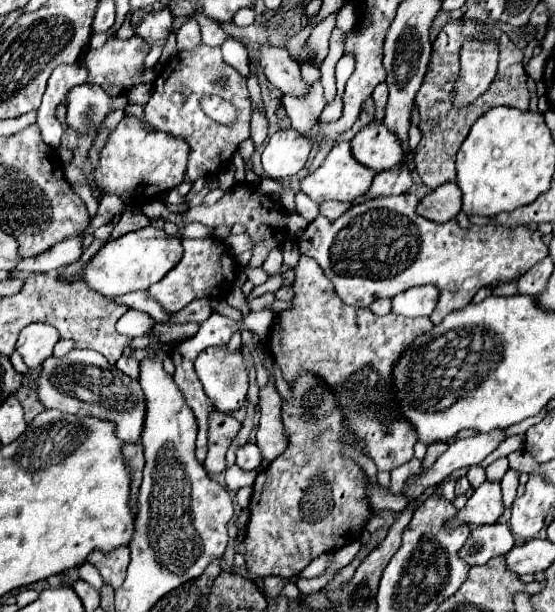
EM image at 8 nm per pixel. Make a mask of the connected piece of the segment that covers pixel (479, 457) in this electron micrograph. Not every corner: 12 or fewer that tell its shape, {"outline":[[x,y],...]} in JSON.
{"outline":[[491,431],[451,443],[429,469],[407,479],[417,499],[453,471],[481,463],[501,441]]}

